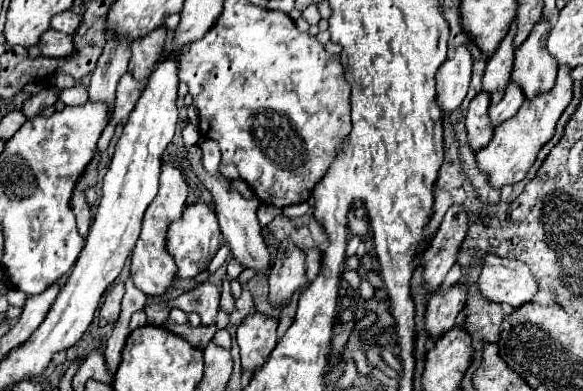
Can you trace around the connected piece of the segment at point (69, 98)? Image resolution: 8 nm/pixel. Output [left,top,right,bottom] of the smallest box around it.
[60,86,88,106]

